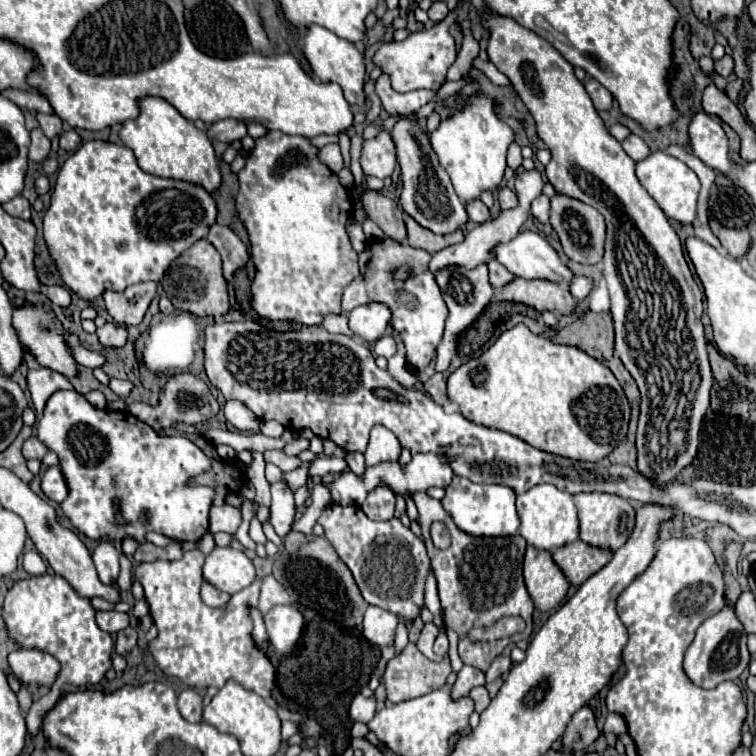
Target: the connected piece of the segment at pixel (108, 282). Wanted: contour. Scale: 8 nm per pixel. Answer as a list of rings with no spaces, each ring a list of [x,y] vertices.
[[[90,140],[82,144],[58,172],[52,202],[44,216],[44,238],[66,286],[80,298],[92,300],[100,296],[104,288],[124,290],[144,280],[160,280],[176,256],[188,250],[196,240],[208,236],[216,216],[216,200],[202,186],[148,174],[140,170],[130,148]]]

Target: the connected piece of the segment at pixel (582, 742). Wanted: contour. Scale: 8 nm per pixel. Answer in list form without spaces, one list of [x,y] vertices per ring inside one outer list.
[[[584,706],[574,714],[572,722],[568,724],[564,732],[564,746],[572,752],[584,752],[584,748],[588,748],[597,737],[595,715],[588,706]]]

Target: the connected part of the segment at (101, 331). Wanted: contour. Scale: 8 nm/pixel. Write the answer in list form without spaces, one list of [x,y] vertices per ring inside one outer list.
[[[108,322],[102,328],[98,328],[96,334],[98,334],[98,338],[100,338],[100,342],[104,346],[124,346],[126,338],[128,338],[126,328],[120,326],[120,324],[112,324],[112,322]]]

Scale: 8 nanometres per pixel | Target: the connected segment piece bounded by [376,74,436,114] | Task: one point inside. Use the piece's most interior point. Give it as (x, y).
(396, 103)

